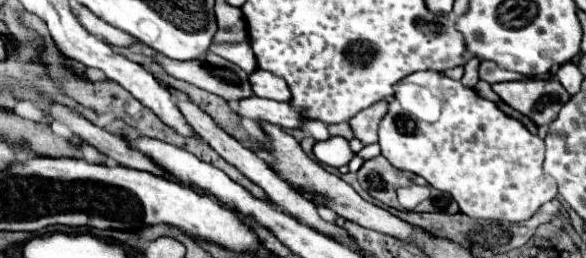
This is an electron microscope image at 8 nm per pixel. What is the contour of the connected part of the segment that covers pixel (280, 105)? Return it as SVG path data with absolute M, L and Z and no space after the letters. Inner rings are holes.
M259 96L251 98L241 98L237 100L239 104L239 116L243 118L253 118L253 120L265 120L269 124L281 126L281 128L299 128L301 112L289 106L287 102L277 102L277 100L267 100Z

